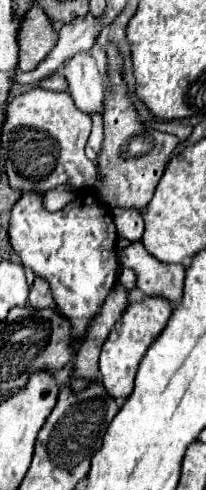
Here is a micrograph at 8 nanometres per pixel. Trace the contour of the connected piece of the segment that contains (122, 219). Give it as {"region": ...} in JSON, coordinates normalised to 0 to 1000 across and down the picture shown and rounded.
{"region":[[[568,424],[539,433],[578,486],[665,494],[694,482],[694,433],[655,424]]]}

